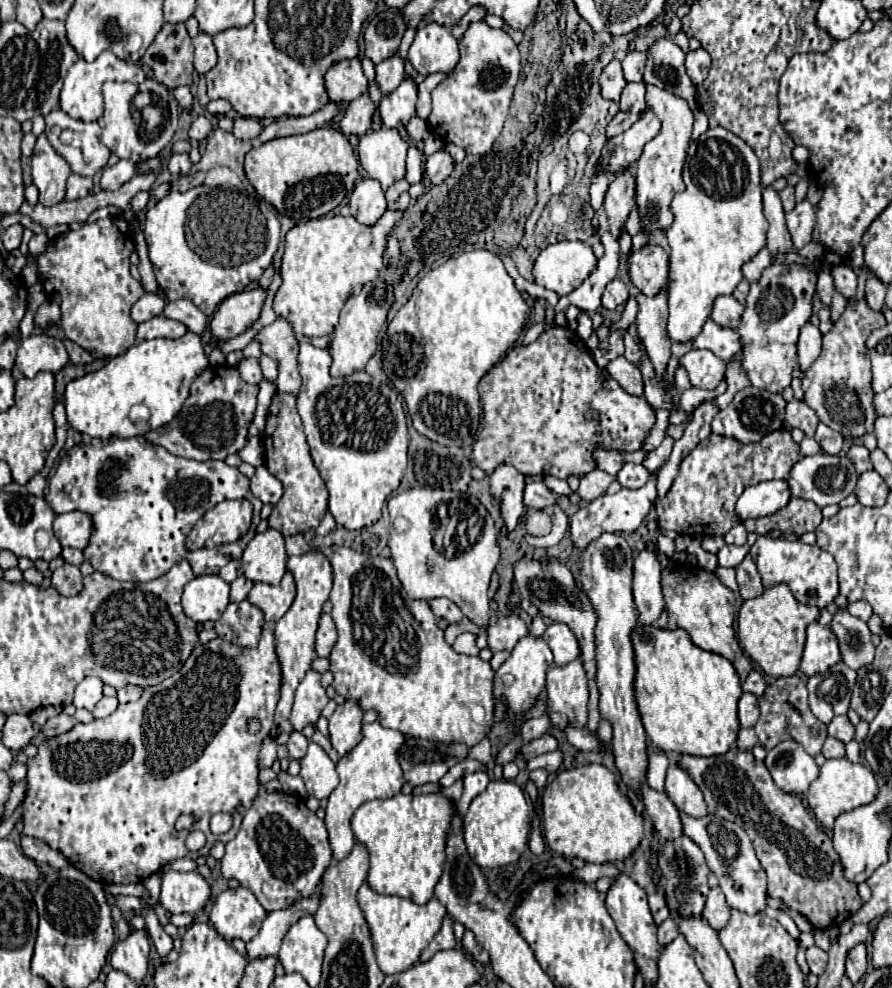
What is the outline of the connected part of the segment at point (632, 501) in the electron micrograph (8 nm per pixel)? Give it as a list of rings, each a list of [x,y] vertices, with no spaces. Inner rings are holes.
[[[651,473],[649,483],[641,489],[625,489],[623,487],[619,493],[605,494],[605,497],[599,497],[597,501],[590,502],[587,507],[581,507],[571,519],[573,545],[579,549],[585,549],[593,539],[597,539],[605,531],[607,533],[633,533],[643,523],[643,519],[647,517],[655,499],[657,499],[655,473]]]

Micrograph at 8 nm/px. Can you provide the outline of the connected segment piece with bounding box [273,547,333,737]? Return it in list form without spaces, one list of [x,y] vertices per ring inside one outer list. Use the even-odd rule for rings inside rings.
[[[309,549],[303,555],[291,555],[287,561],[287,569],[295,577],[297,585],[297,597],[291,605],[291,609],[277,621],[275,625],[275,641],[277,641],[277,655],[281,659],[281,669],[285,675],[285,683],[281,685],[281,699],[277,703],[275,711],[275,725],[273,725],[273,737],[285,731],[293,731],[289,723],[291,707],[293,707],[293,691],[297,683],[305,677],[305,673],[311,669],[311,661],[315,659],[315,633],[321,617],[323,603],[329,599],[331,587],[333,587],[333,571],[329,559],[323,555],[321,549]]]

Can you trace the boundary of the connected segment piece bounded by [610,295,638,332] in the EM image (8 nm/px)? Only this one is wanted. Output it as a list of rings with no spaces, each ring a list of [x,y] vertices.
[[[631,295],[631,297],[628,299],[621,319],[611,325],[611,332],[614,332],[618,329],[627,329],[630,324],[635,322],[638,311],[638,303],[634,297],[635,296]]]

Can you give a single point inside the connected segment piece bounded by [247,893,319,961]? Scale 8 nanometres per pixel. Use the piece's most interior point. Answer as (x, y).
(266, 944)

